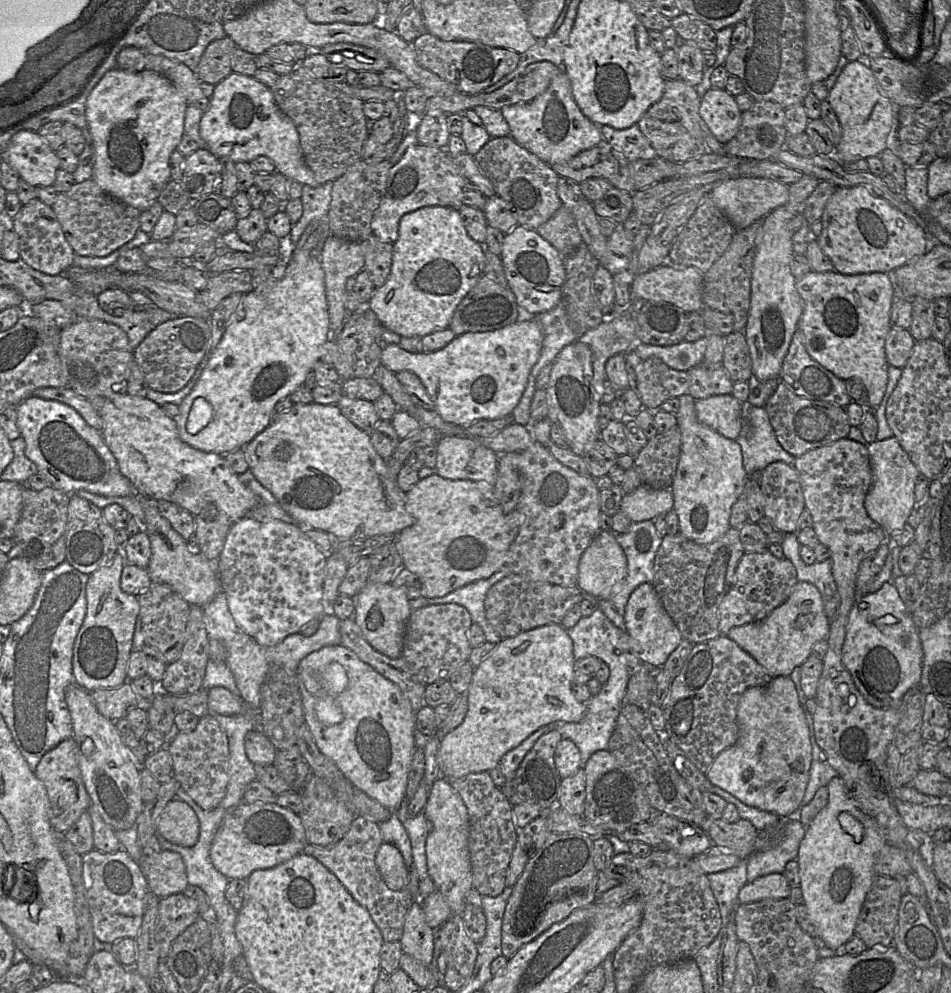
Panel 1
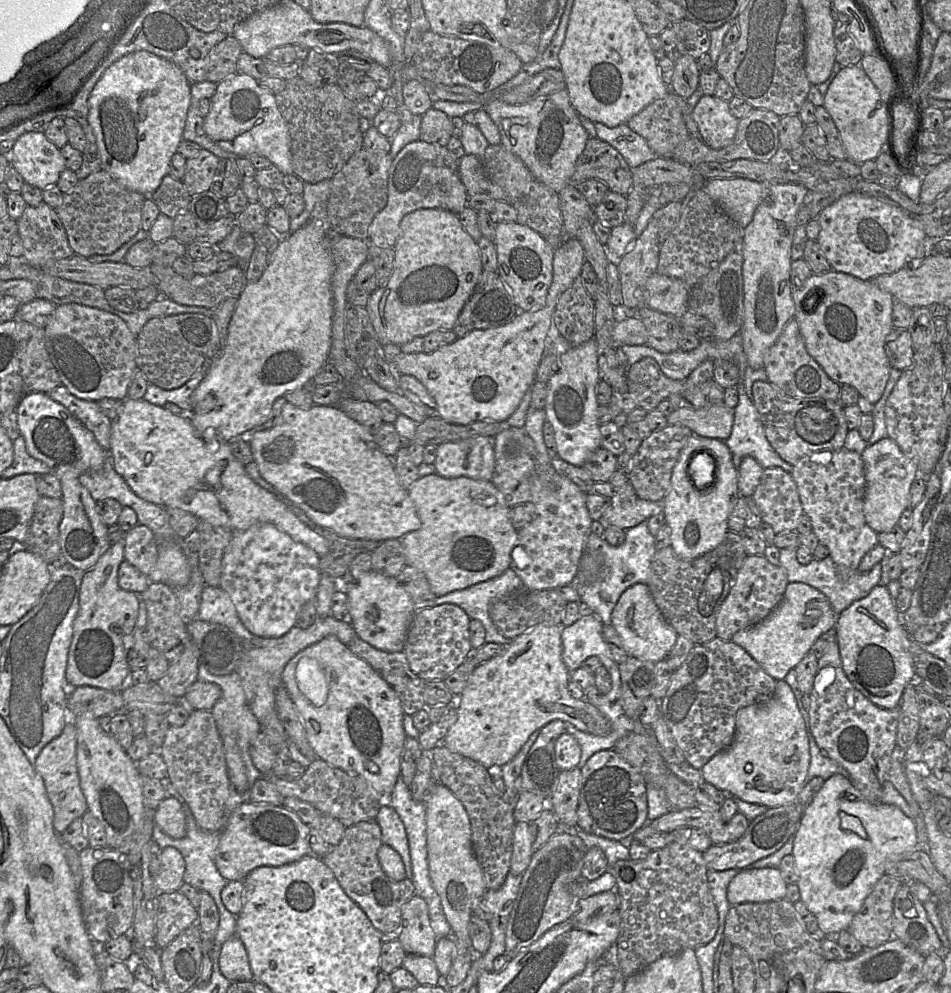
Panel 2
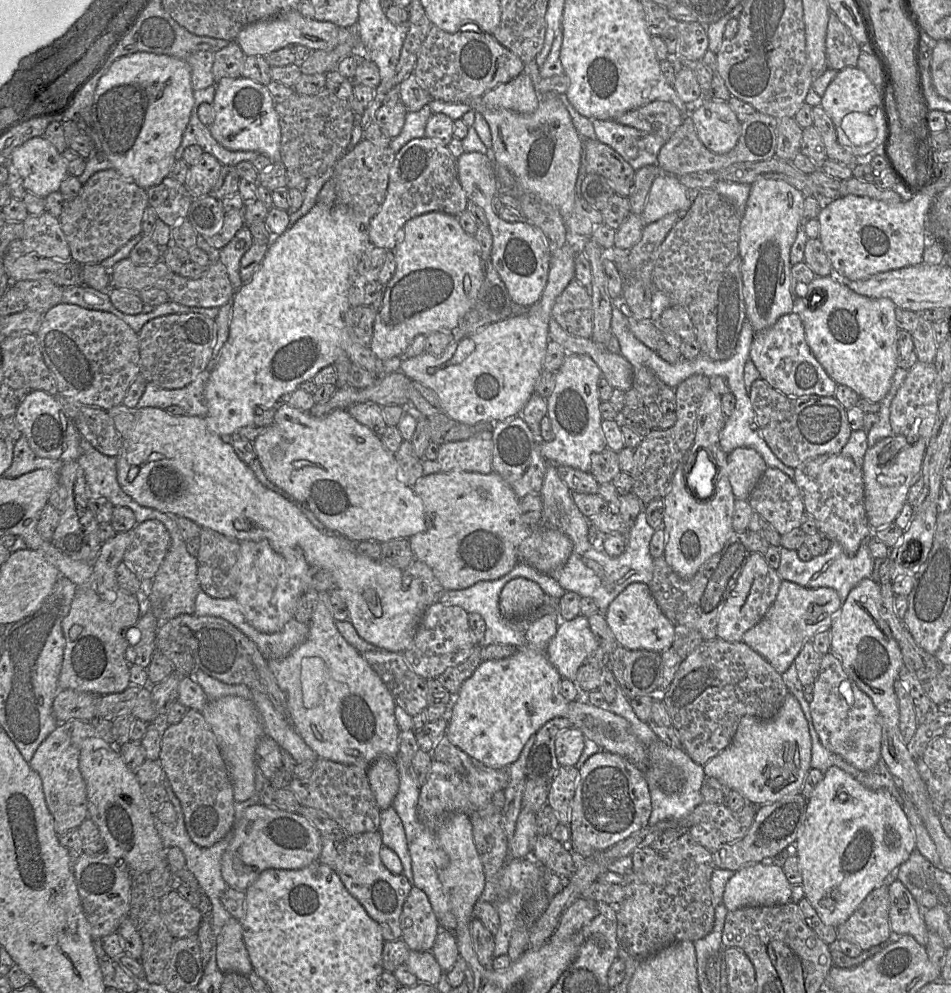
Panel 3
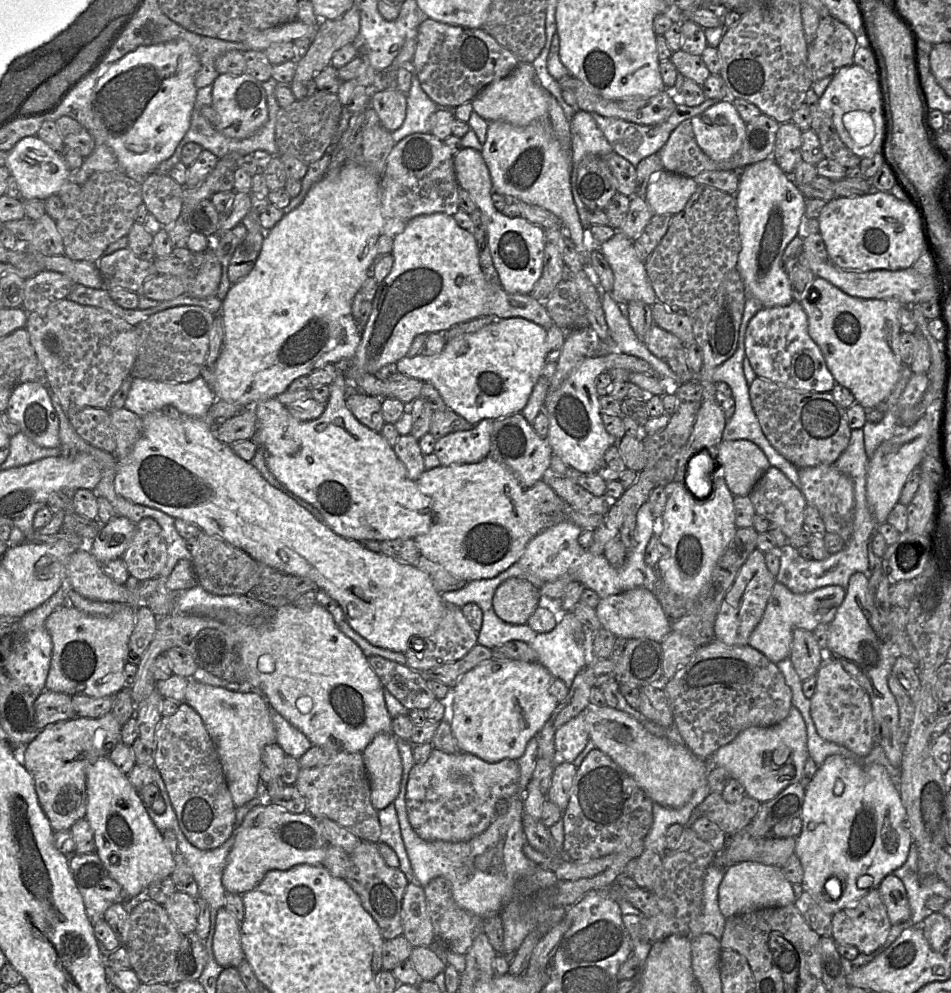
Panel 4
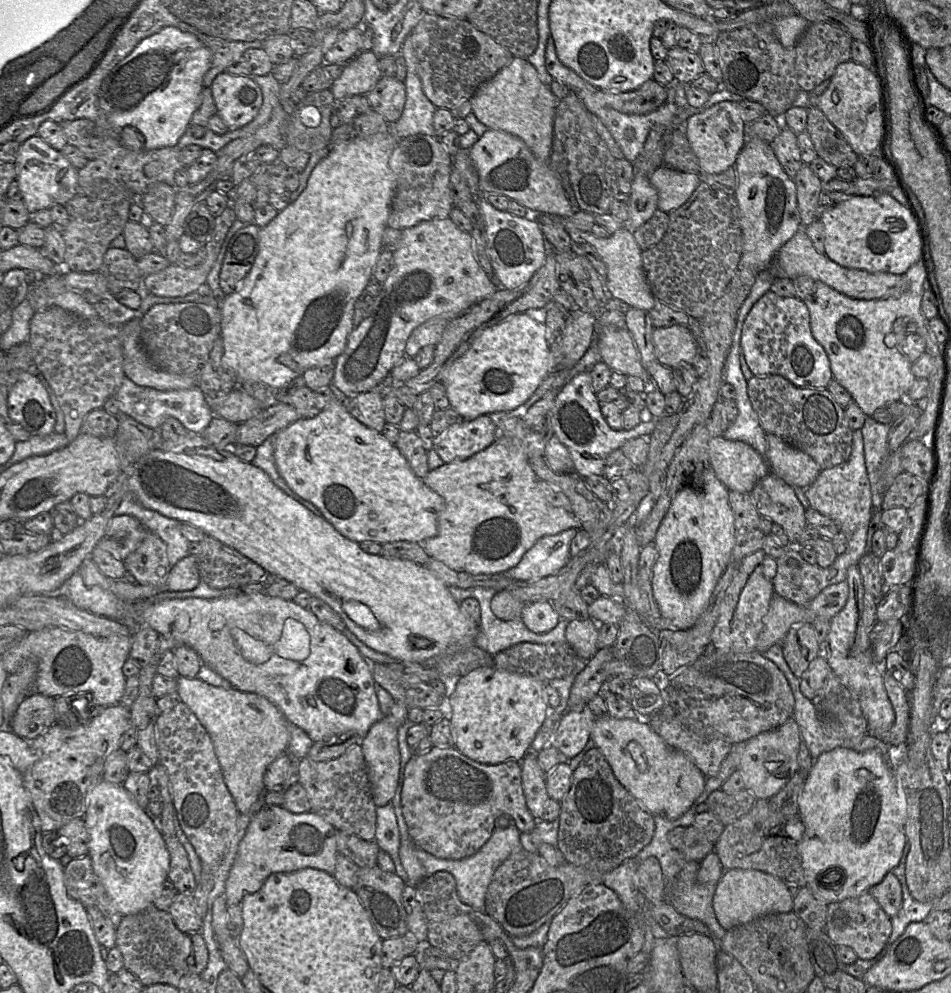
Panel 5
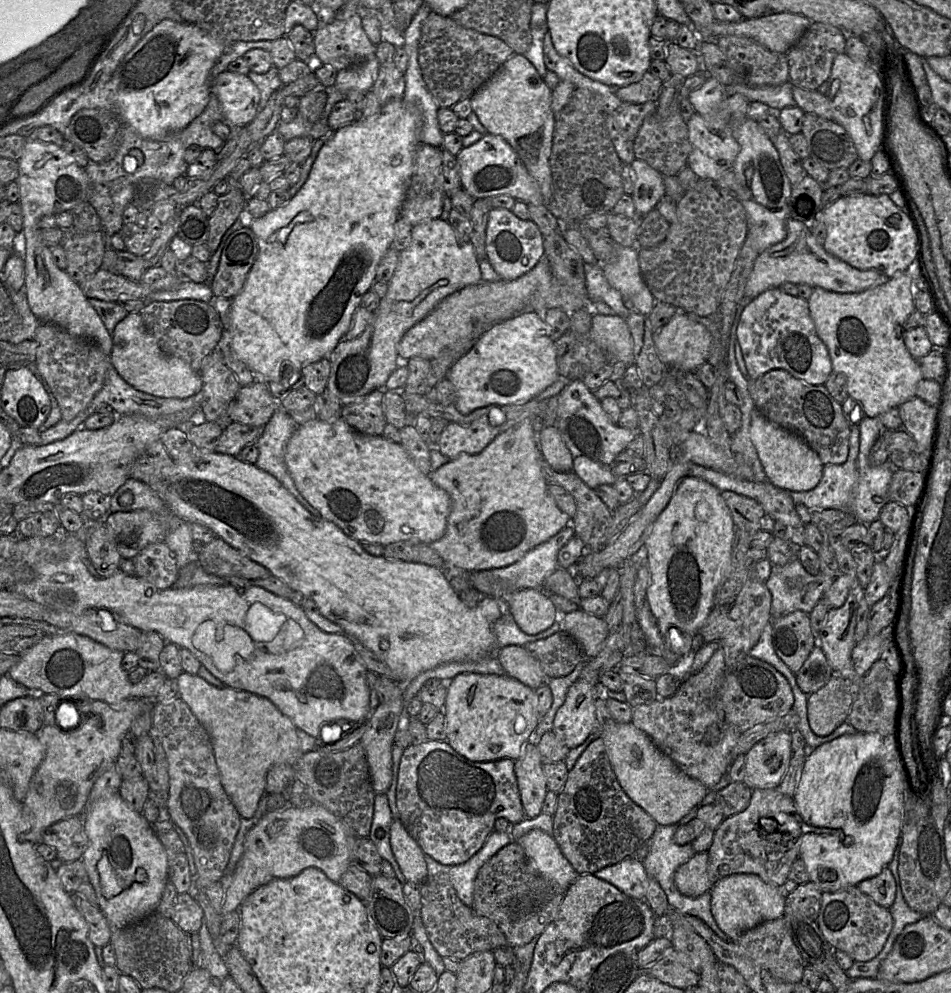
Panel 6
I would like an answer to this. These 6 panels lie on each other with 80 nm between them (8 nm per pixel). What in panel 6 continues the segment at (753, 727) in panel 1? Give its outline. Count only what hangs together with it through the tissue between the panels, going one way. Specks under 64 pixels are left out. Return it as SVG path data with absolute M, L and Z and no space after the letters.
M779 731L755 743L745 754L744 783L752 789L776 788L793 753L791 731Z

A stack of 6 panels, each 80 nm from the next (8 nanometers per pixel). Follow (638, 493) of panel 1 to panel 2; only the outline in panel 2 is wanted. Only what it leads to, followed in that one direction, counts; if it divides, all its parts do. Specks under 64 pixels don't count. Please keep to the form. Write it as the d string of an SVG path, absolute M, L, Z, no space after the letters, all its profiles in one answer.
M638 498L634 502L612 504L599 519L604 528L616 526L627 530L663 512L663 500L652 502Z

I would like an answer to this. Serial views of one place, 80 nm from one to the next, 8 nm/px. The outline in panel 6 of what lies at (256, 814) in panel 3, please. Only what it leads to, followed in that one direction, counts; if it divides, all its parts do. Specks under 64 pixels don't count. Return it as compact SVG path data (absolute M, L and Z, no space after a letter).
M317 803L304 809L285 806L267 812L245 837L242 856L224 895L221 916L238 910L246 897L270 880L293 878L306 868L317 868L339 884L351 864L356 838L359 837L351 835L340 819Z

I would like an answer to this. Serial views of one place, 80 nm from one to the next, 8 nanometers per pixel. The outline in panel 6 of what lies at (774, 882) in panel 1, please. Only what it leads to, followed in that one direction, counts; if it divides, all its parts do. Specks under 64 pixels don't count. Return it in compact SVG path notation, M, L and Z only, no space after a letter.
M732 874L720 879L711 889L711 912L731 940L755 926L783 917L787 894L779 887L763 881L754 874Z

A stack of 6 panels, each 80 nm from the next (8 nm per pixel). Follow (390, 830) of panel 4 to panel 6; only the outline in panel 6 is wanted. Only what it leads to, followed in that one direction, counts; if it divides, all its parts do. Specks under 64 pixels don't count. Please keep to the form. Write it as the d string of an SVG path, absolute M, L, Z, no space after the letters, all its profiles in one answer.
M375 794L373 822L368 838L375 844L379 855L388 861L395 877L403 885L407 881L393 855L390 845L390 827L393 821L391 809L385 794Z

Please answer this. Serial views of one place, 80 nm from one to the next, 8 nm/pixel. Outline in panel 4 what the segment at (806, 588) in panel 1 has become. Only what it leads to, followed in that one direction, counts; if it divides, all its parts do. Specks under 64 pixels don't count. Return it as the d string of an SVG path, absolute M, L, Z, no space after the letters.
M776 582L768 600L764 615L751 633L748 644L777 664L789 658L792 634L796 629L812 631L821 623L830 623L843 602L846 589L838 585L829 585L808 593L793 593L782 583Z

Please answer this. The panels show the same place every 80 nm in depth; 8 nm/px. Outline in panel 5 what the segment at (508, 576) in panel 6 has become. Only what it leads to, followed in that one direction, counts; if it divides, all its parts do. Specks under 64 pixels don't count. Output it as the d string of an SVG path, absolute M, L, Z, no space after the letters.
M569 528L558 534L540 538L504 576L535 583L558 573L569 561L570 544L578 529Z

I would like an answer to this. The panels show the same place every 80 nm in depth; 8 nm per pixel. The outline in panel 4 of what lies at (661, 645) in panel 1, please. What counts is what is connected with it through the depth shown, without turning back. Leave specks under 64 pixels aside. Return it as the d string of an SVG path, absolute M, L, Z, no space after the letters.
M637 587L608 598L600 598L595 608L602 626L611 631L617 638L649 638L660 644L673 631L672 620L664 612L655 594Z

